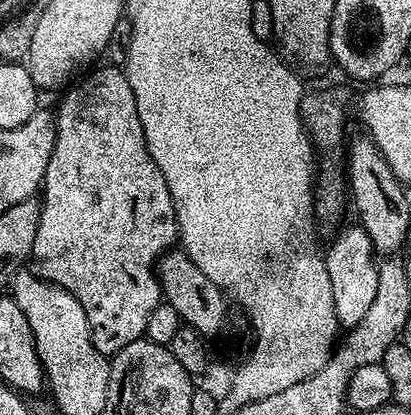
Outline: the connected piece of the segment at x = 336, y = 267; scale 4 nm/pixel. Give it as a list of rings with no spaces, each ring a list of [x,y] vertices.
[[[360,225],[345,227],[341,236],[334,241],[323,255],[325,268],[331,281],[331,297],[335,301],[335,317],[342,328],[348,329],[359,325],[367,314],[367,309],[372,305],[377,286],[379,285],[379,263],[375,258],[371,237]]]

